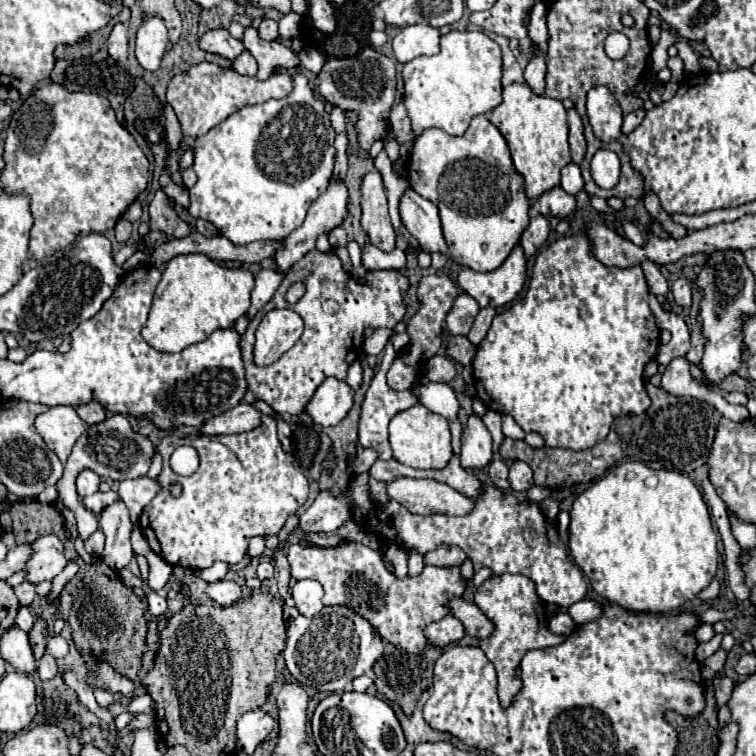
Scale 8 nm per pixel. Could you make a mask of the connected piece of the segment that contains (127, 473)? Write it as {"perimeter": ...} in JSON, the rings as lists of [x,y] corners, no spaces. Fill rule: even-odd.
{"perimeter":[[[112,415],[106,417],[104,423],[96,423],[86,429],[84,435],[76,441],[72,455],[64,463],[64,475],[58,479],[56,489],[58,489],[58,499],[75,513],[78,535],[82,539],[88,539],[96,529],[98,529],[98,519],[86,511],[82,502],[78,500],[76,489],[76,477],[82,469],[92,469],[96,471],[102,479],[114,479],[114,481],[124,481],[124,479],[136,479],[148,473],[150,461],[154,455],[154,447],[148,437],[136,433],[128,421],[126,415]]]}

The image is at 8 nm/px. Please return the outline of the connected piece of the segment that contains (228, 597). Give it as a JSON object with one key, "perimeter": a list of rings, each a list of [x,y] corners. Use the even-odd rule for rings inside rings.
{"perimeter":[[[222,579],[222,581],[216,581],[216,583],[210,583],[208,589],[206,589],[208,597],[212,597],[216,603],[220,605],[232,605],[236,601],[242,599],[242,585],[236,583],[236,581],[228,581],[228,579]]]}

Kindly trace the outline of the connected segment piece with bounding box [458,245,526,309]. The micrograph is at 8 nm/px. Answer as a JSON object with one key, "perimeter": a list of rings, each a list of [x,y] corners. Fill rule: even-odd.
{"perimeter":[[[520,245],[512,249],[508,259],[494,271],[480,273],[474,269],[462,269],[458,275],[458,285],[470,297],[478,301],[480,307],[504,307],[508,305],[524,287],[526,281],[526,257]]]}

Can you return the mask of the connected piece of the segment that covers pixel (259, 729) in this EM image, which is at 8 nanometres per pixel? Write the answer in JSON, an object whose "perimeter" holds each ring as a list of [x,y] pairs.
{"perimeter":[[[260,709],[244,713],[236,727],[236,755],[252,755],[274,727],[276,721]]]}

